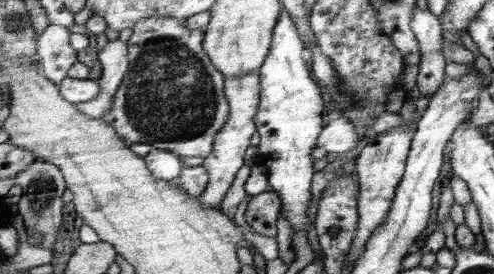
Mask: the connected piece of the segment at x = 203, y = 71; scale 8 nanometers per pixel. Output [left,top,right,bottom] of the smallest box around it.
[102,18,229,158]

